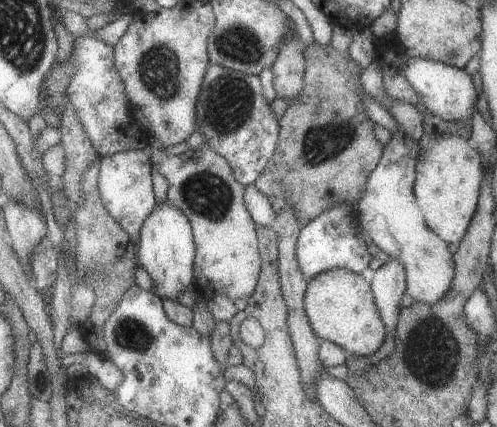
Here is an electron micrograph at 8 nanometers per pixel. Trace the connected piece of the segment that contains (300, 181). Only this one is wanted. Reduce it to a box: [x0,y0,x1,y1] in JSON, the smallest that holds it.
[253,41,382,226]

